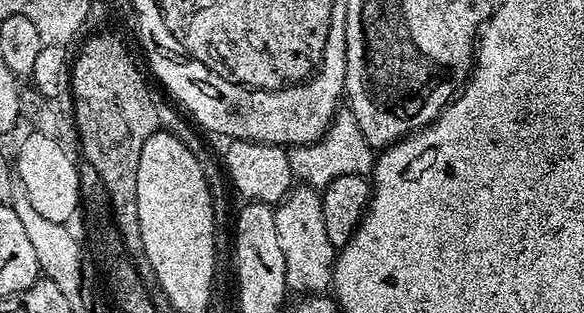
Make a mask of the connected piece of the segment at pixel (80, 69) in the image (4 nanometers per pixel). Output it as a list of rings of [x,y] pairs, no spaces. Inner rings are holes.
[[[94,35],[82,48],[79,49],[78,55],[73,56],[72,70],[70,73],[70,97],[72,100],[72,108],[74,107],[74,127],[79,131],[78,143],[82,146],[82,155],[90,162],[92,170],[98,174],[98,179],[101,190],[106,196],[106,200],[110,202],[110,208],[112,209],[112,217],[114,218],[114,224],[116,229],[120,229],[120,237],[124,243],[130,243],[130,249],[128,253],[130,255],[143,255],[144,254],[144,237],[140,237],[140,205],[138,204],[138,198],[136,197],[136,169],[140,169],[140,149],[144,149],[144,141],[148,141],[148,137],[152,137],[152,133],[156,133],[160,130],[160,124],[156,121],[156,96],[150,92],[150,87],[146,84],[147,76],[143,71],[134,64],[134,59],[130,56],[128,48],[122,44],[122,39],[118,35]]]

